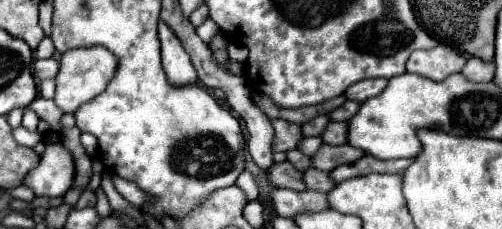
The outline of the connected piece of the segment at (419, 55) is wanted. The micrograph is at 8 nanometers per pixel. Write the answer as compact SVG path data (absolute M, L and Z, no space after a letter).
M436 45L428 51L414 51L406 63L406 71L428 77L432 81L444 81L448 75L462 71L466 59L458 51Z

